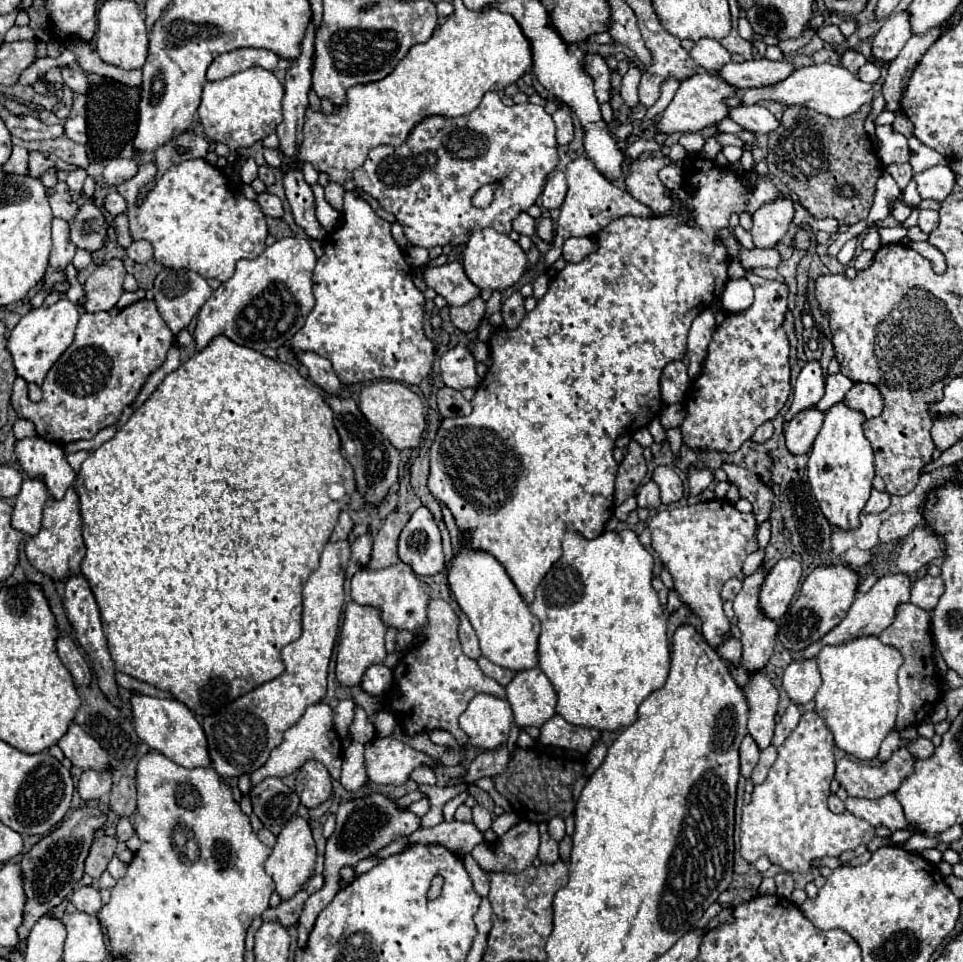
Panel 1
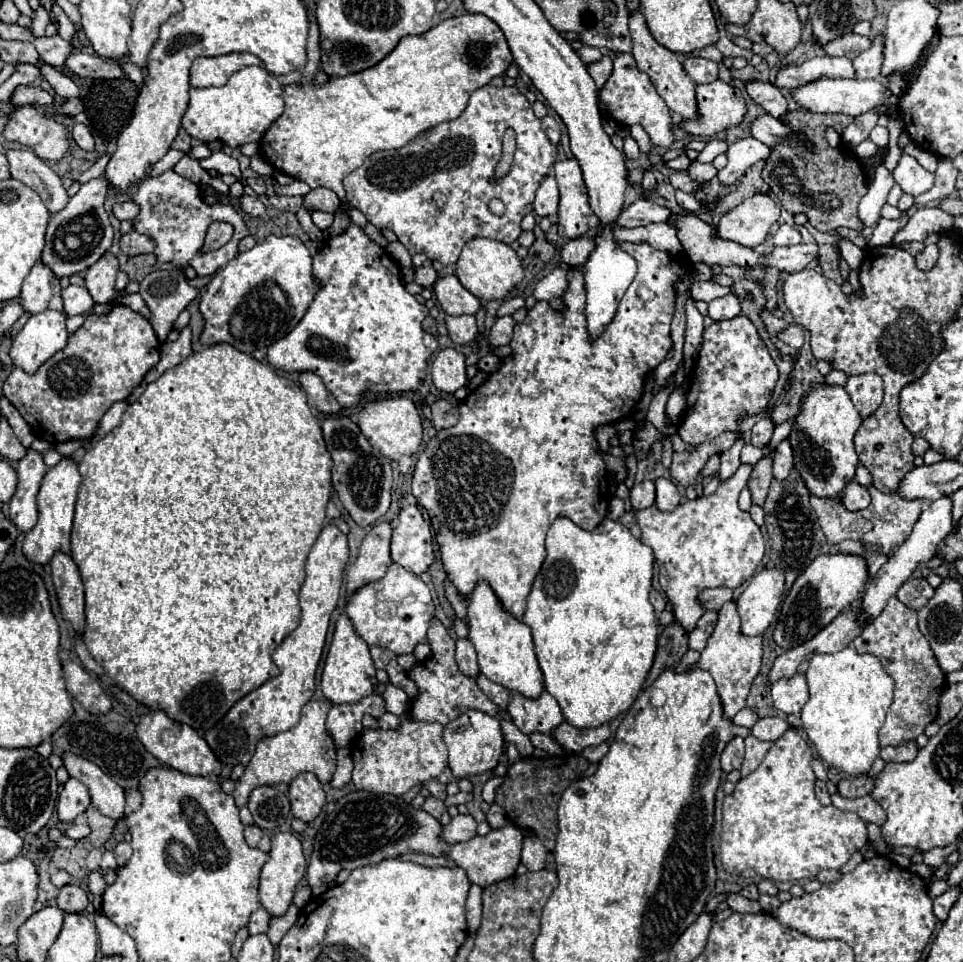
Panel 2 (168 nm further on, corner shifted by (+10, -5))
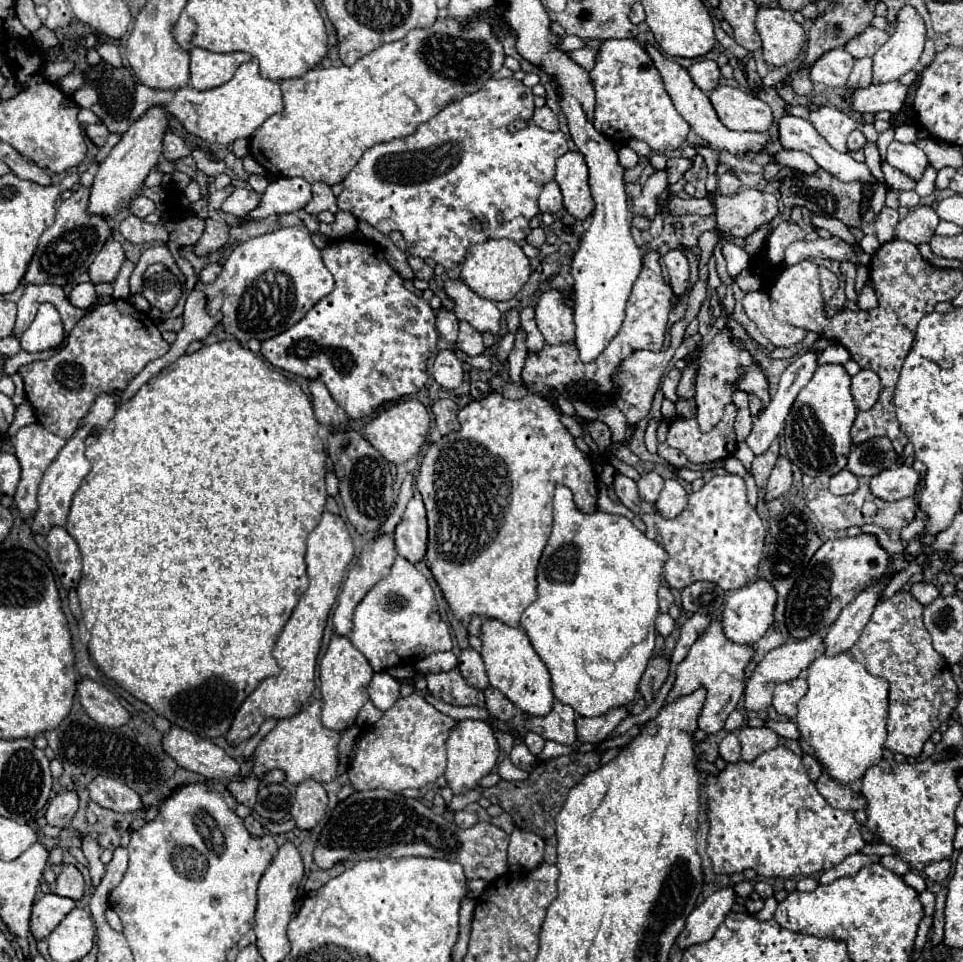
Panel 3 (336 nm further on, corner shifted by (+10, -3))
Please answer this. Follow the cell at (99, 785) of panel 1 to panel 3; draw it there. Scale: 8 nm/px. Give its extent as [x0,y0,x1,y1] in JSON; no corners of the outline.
[46,791,78,827]

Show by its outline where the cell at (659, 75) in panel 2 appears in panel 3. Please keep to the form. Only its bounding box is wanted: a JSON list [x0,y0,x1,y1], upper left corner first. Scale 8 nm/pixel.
[644,45,770,155]

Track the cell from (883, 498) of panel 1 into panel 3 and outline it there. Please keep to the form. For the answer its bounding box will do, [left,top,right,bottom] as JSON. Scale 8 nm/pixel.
[830,469,858,495]

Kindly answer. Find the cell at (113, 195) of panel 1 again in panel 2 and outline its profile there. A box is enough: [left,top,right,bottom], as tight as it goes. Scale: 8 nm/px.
[112,201,138,221]

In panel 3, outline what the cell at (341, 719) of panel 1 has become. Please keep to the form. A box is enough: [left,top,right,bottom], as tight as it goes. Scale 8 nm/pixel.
[368,673,400,711]

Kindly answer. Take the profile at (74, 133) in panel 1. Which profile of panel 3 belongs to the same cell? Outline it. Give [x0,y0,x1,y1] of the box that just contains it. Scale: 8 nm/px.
[86,123,110,147]

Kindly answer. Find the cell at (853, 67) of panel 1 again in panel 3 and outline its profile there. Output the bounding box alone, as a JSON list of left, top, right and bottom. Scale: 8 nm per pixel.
[846,27,888,57]

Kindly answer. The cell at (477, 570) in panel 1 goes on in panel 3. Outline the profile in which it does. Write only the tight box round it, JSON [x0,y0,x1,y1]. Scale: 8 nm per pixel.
[482,619,554,717]

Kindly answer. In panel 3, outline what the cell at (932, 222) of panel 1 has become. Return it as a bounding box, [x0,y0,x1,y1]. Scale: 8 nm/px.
[896,205,938,245]

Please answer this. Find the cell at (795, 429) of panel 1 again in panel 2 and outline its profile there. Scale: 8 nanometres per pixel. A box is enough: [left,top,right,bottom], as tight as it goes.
[774,439,794,479]

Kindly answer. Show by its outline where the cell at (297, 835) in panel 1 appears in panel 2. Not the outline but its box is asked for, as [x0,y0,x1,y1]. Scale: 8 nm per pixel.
[260,833,306,915]

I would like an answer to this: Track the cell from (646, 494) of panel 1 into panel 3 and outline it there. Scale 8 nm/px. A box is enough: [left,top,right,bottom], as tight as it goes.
[638,471,664,503]

